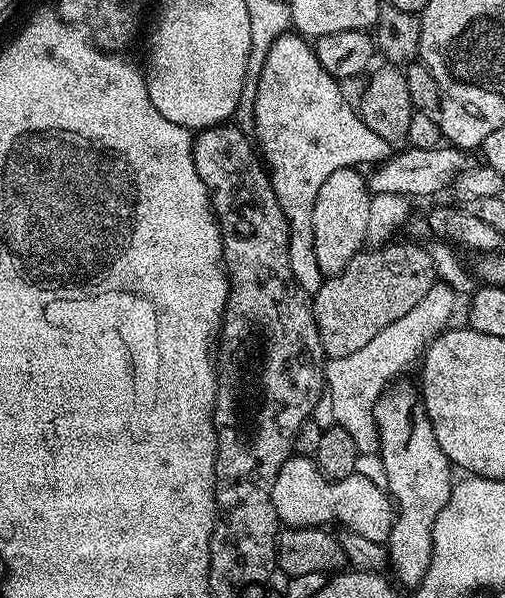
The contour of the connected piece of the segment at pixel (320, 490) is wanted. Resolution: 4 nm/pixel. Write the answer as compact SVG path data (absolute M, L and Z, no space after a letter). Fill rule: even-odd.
M292 454L285 465L281 465L273 484L272 501L280 524L287 527L323 527L331 525L327 524L331 522L344 523L347 531L382 544L388 542L387 538L395 527L396 508L384 488L358 474L334 480L325 474L314 458L306 455Z

